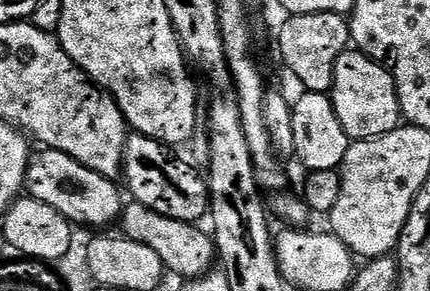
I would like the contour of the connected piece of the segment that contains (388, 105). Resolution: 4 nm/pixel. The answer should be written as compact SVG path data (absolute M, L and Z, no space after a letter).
M355 48L345 50L342 56L338 56L336 67L334 68L334 80L330 97L334 104L334 112L342 124L342 128L348 133L349 139L363 140L366 138L380 138L383 134L388 134L401 125L402 115L400 112L400 101L396 85L392 79L391 72L373 58L368 58Z

